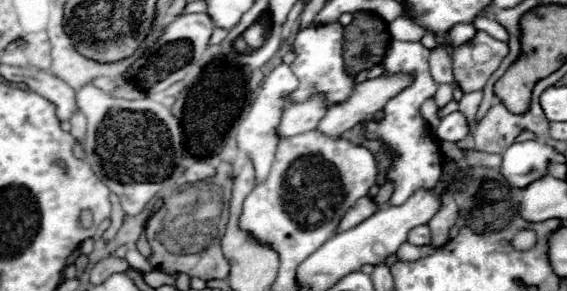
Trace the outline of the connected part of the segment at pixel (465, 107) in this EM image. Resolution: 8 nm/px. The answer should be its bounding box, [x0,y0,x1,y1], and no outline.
[460,91,482,125]

